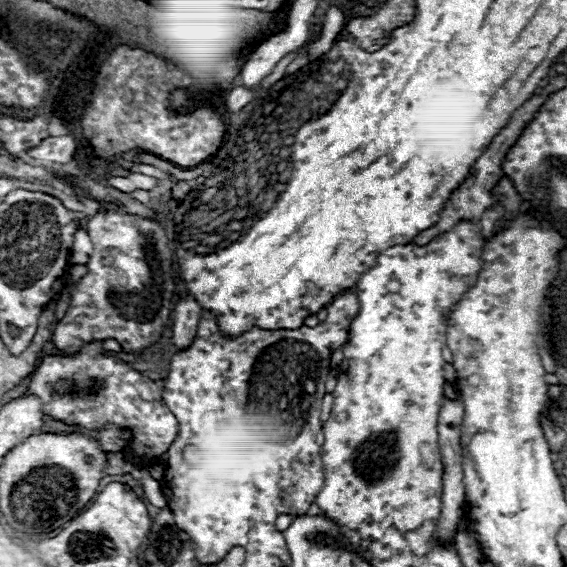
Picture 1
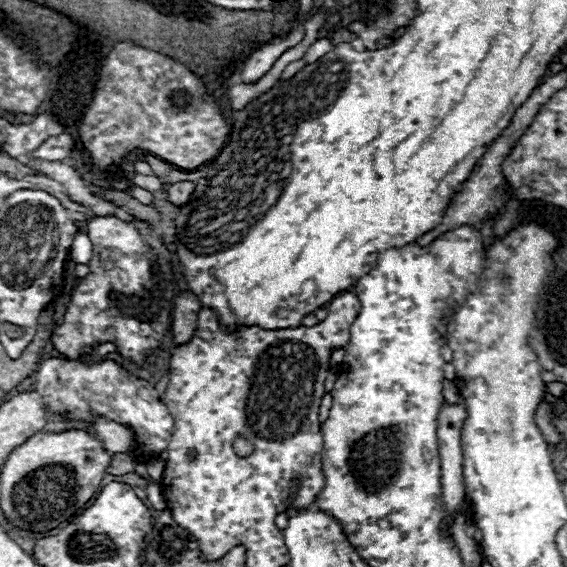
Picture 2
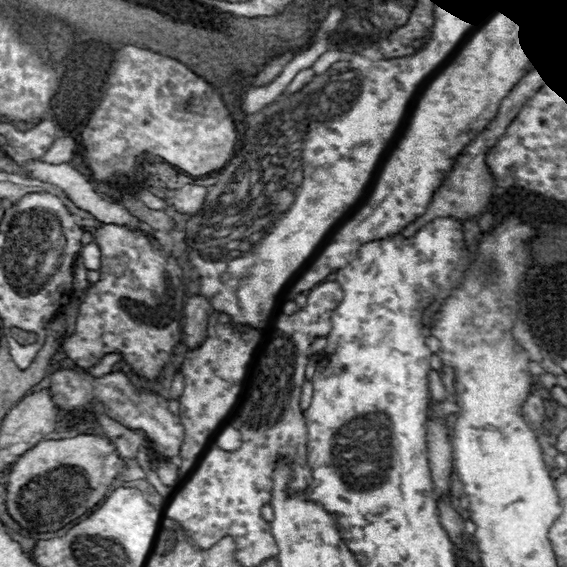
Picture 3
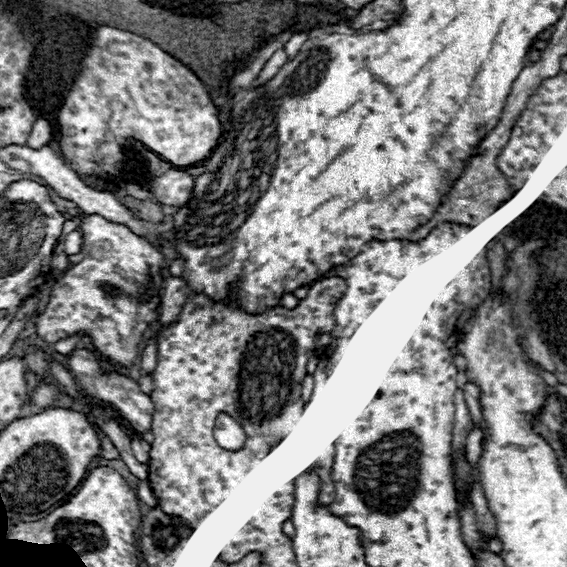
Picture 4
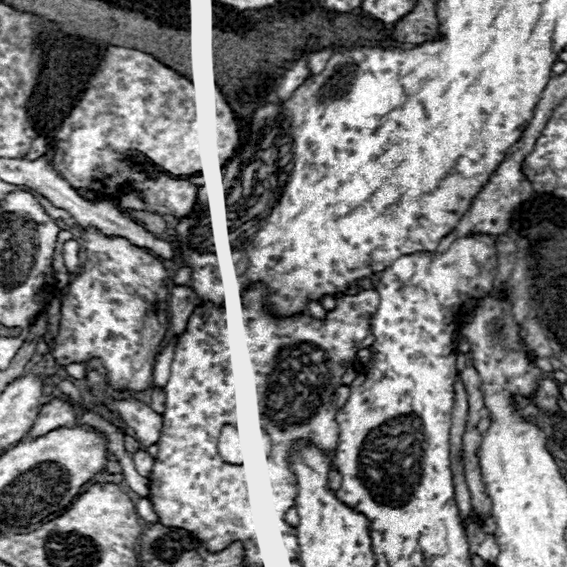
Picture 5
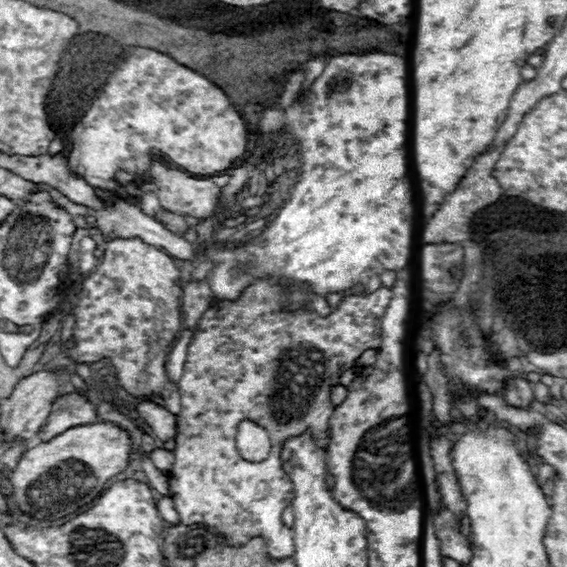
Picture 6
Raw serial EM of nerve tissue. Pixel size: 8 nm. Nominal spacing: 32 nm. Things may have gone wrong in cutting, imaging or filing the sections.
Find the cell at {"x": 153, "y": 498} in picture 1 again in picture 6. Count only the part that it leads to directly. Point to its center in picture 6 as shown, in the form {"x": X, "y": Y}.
{"x": 166, "y": 505}

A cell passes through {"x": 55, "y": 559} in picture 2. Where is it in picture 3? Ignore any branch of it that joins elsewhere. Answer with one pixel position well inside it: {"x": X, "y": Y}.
{"x": 114, "y": 550}

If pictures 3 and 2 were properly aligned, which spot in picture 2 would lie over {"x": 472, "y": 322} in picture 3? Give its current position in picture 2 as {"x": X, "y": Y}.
{"x": 485, "y": 330}

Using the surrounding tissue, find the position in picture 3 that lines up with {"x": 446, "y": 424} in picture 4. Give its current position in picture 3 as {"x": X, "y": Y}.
{"x": 420, "y": 404}

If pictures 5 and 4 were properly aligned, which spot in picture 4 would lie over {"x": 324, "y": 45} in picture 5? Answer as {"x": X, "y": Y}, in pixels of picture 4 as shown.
{"x": 295, "y": 34}

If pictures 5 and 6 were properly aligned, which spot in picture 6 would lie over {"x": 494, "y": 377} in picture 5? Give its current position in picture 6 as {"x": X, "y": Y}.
{"x": 463, "y": 380}

